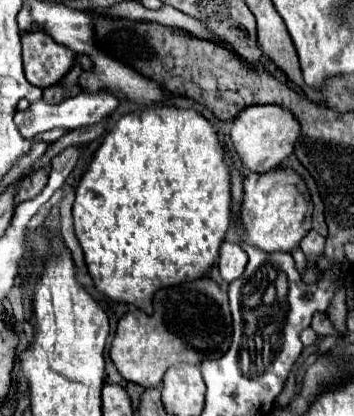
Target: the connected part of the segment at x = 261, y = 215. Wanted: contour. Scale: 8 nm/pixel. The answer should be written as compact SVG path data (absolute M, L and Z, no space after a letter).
M275 168L263 174L245 176L245 200L241 218L245 222L245 240L265 252L291 252L311 230L313 202L305 180L291 168Z

